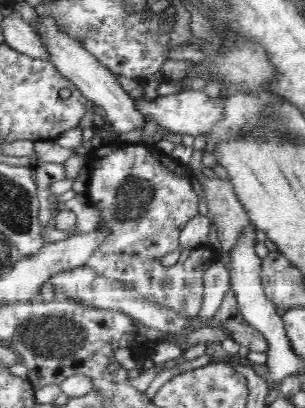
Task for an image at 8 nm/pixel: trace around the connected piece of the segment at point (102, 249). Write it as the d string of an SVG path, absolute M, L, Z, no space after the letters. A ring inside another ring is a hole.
M139 143L111 151L111 155L103 155L103 159L90 163L90 168L91 183L88 183L87 197L101 213L101 225L97 231L103 233L103 239L83 266L92 269L102 279L118 281L125 289L138 293L143 300L158 304L158 307L169 308L186 319L197 317L203 301L205 272L209 265L218 261L218 254L206 245L191 250L180 247L182 227L199 214L201 199L191 187L191 173L186 166L178 164L169 154L145 149L143 143ZM175 249L180 249L178 261L171 266L162 266L159 259Z

